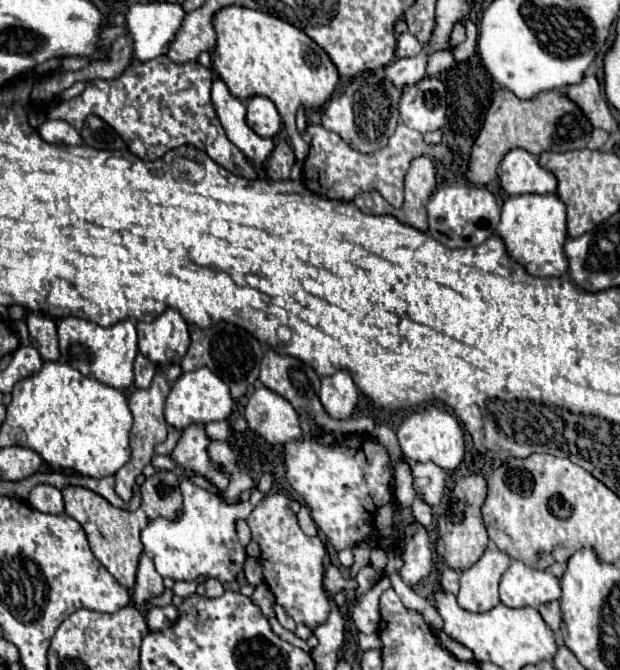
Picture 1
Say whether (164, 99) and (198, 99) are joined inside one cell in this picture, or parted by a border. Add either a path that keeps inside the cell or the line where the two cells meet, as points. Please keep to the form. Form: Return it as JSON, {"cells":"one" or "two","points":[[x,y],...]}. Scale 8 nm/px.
{"cells":"one","points":[[181,97]]}

